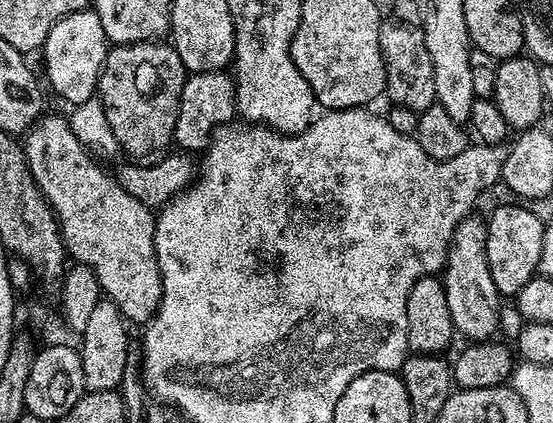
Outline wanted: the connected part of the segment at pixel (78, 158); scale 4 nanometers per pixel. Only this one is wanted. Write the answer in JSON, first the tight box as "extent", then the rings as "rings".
{"extent":[22,112,162,323],"rings":[[[48,112],[37,118],[27,131],[22,145],[30,172],[56,214],[65,251],[71,257],[73,254],[77,263],[92,269],[94,276],[98,276],[103,297],[114,303],[129,323],[148,323],[160,306],[162,296],[162,272],[158,268],[154,248],[156,214],[145,202],[139,202],[127,185],[123,186],[102,167],[96,166],[97,159],[81,144],[78,136],[74,136],[63,113],[60,115]]]}

